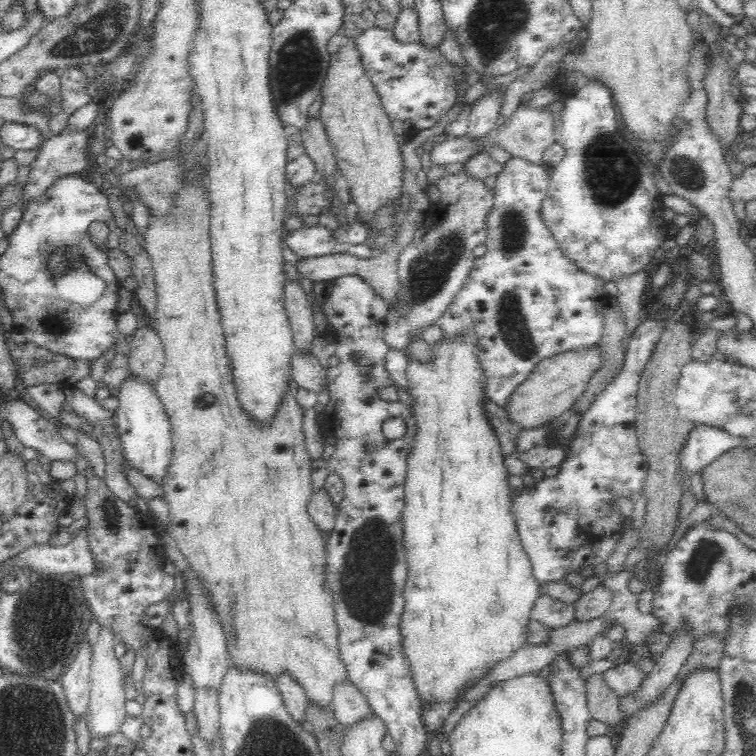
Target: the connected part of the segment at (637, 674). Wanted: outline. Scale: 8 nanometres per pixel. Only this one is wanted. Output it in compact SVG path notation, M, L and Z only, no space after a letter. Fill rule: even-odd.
M631 662L618 664L604 672L604 679L619 697L638 694L645 678L644 672Z

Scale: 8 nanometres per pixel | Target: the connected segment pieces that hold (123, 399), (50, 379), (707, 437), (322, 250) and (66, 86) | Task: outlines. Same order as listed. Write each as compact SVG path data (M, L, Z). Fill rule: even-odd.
M129 371L113 393L119 402L115 415L127 463L134 469L138 469L142 475L163 484L166 466L172 457L172 439L169 434L168 415L155 391L154 384L150 383L146 377Z
M7 342L8 351L20 370L24 370L25 386L36 386L40 383L54 383L64 387L78 384L82 378L91 376L93 361L70 358L63 354L48 352L35 344L16 346Z
M696 423L690 430L690 436L681 453L681 464L687 472L687 484L692 475L701 472L712 460L716 460L733 448L742 446L744 442L746 438L732 434L728 429Z
M326 224L301 226L284 241L299 260L338 253L348 253L358 258L372 258L374 254L374 250L365 243L340 242L336 236L332 236L332 231L326 228Z
M70 64L57 68L61 82L61 100L60 112L54 116L48 116L47 120L50 126L50 134L56 134L69 124L72 114L90 104L93 98L87 93L87 77L82 69L76 64Z

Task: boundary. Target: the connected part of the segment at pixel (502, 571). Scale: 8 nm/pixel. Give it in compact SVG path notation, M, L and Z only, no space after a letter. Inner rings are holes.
M472 327L471 329L460 329L453 337L442 337L437 342L434 342L434 344L431 345L429 350L431 350L431 355L429 356L429 359L418 359L418 357L414 357L412 353L405 353L405 355L408 356L408 362L405 370L405 379L407 382L407 392L408 394L410 394L410 400L412 400L412 404L410 404L409 411L412 413L413 420L415 423L415 433L413 434L413 441L409 448L410 452L408 452L407 468L405 471L406 480L403 486L405 493L405 503L402 514L403 549L406 551L405 557L407 558L408 576L404 588L404 597L406 605L404 608L404 614L402 614L402 622L400 622L400 631L402 631L402 635L404 635L404 651L406 651L406 655L408 655L408 661L410 661L410 667L412 667L412 675L414 675L414 683L416 683L416 687L418 687L418 693L420 693L420 697L422 697L422 700L425 705L438 701L447 701L448 699L451 699L457 693L457 690L460 687L463 687L463 684L470 677L477 677L480 673L488 674L488 670L490 670L494 665L497 665L503 658L506 658L515 648L524 645L525 640L523 634L525 631L525 624L531 617L531 610L535 604L535 601L540 596L540 594L538 593L540 585L532 574L530 559L528 558L526 551L523 550L523 546L518 533L515 512L512 511L512 504L514 504L515 500L513 500L512 498L512 486L510 486L510 482L508 482L508 478L510 478L510 472L506 470L506 462L504 462L504 460L506 460L506 456L503 454L502 445L500 445L500 439L498 439L498 435L496 435L496 429L492 427L492 423L490 423L490 419L488 419L488 407L486 407L486 402L491 402L491 400L490 397L488 397L488 393L486 393L486 386L488 386L488 377L486 377L486 371L484 371L484 367L482 367L482 361L480 361L480 356L484 353L482 350L482 345L480 345L480 337L478 337L478 333L474 331L474 327Z

